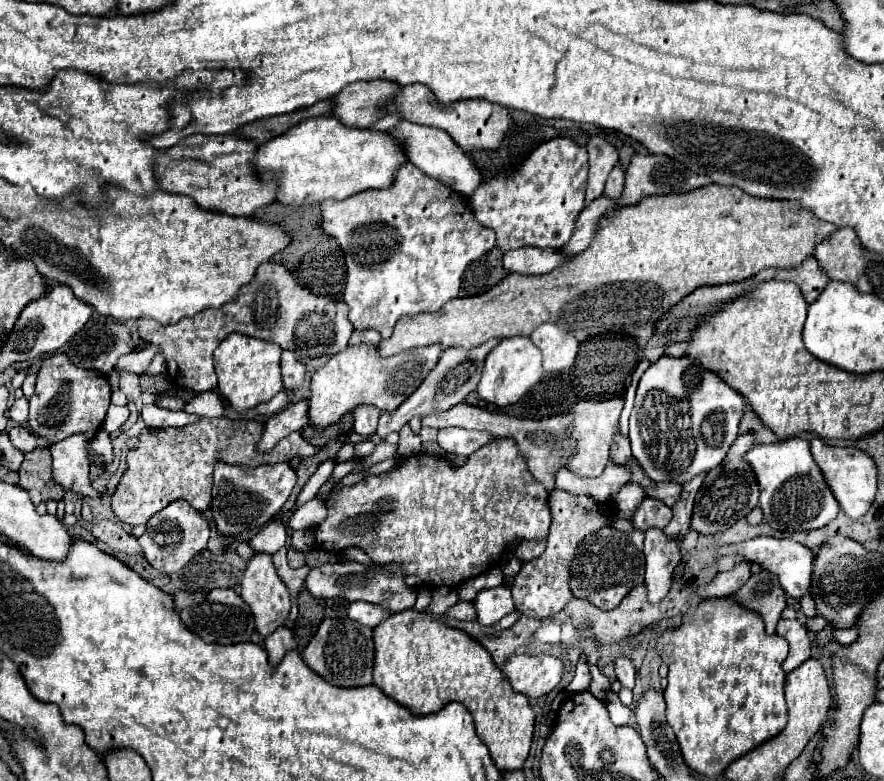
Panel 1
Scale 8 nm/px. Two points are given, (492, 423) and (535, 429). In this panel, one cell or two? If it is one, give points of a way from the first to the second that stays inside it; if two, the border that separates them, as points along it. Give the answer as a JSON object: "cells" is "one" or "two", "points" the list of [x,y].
{"cells":"one","points":[[514,423]]}

